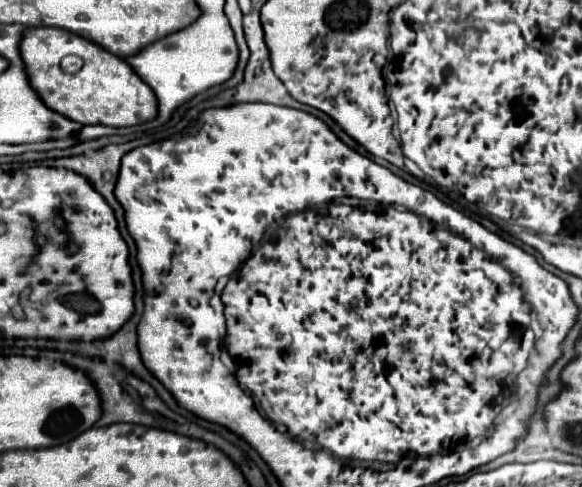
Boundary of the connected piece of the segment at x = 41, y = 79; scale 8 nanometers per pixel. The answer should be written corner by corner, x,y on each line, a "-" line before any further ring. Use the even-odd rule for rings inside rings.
26,28
24,38
20,42
20,52
32,88
40,94
44,104
48,104
48,108
64,114
74,122
126,128
150,122
158,114
156,94
148,84
144,84
144,80
140,80
132,66
126,60
112,56
98,44
84,40
82,36
76,36
62,28
-
68,54
76,54
84,60
80,72
62,72
60,60

